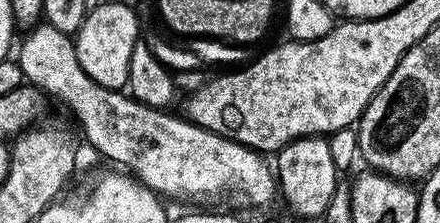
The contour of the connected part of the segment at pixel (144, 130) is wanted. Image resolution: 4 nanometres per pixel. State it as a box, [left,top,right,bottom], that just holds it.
[16,23,276,205]

